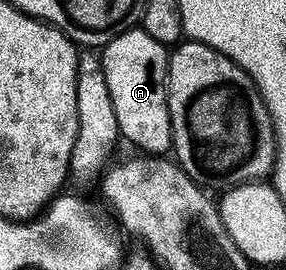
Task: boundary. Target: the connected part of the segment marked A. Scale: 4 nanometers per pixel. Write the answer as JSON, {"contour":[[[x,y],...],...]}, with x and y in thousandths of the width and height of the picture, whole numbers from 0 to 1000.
{"contour":[[[493,100],[441,107],[353,181],[360,274],[381,307],[395,411],[409,411],[416,504],[514,574],[570,574],[601,548],[598,430],[584,393],[587,207],[587,170],[549,159],[549,144]]]}

